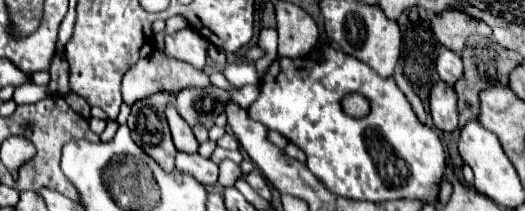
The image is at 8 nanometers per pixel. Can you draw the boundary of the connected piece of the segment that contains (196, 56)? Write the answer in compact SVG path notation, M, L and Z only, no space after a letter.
M191 26L179 30L174 35L164 37L164 55L174 57L174 59L184 61L184 63L190 63L196 69L204 67L208 46L209 41Z

